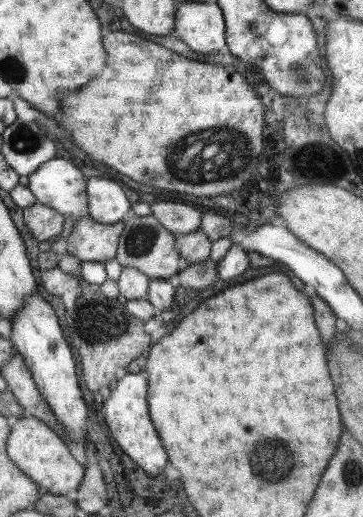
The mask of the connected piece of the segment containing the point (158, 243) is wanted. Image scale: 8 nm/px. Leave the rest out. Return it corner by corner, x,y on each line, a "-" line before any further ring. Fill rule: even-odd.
146,215
123,221
123,230
119,234
116,260
122,267
129,266
143,272
149,279
168,279
173,274
178,274
180,265
178,262
179,252
174,248
174,238
171,232
155,219
154,216

